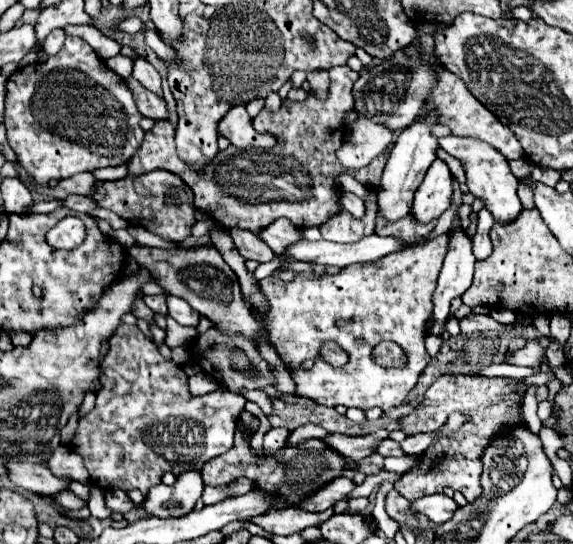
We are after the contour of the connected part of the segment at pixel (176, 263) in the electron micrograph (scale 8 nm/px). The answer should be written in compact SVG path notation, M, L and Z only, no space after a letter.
M133 244L128 248L128 255L139 262L141 268L149 270L151 278L169 294L187 300L201 316L209 318L213 326L225 334L225 336L243 336L249 338L257 350L259 356L267 362L269 370L273 372L273 386L281 394L295 394L295 382L291 378L291 372L287 370L285 362L279 358L275 346L269 342L267 332L259 326L259 322L253 318L249 306L245 304L241 296L239 282L235 278L235 272L223 262L221 254L213 246L199 246L199 248L179 248L179 250L165 250L165 248L149 248L149 246Z

